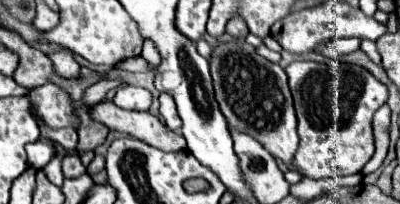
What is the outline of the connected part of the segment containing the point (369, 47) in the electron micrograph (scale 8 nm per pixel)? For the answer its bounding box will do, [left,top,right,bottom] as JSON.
[361,39,382,67]

